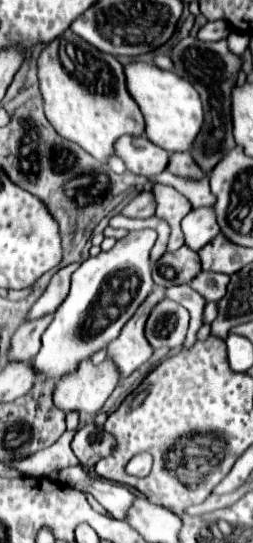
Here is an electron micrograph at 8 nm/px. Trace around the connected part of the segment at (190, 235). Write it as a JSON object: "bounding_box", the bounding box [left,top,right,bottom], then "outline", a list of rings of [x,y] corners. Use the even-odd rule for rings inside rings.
{"bounding_box":[182,207,220,251],"outline":[[[214,207],[192,209],[182,219],[182,231],[186,237],[186,245],[190,245],[190,249],[194,249],[194,251],[202,249],[208,241],[212,241],[220,233]]]}

